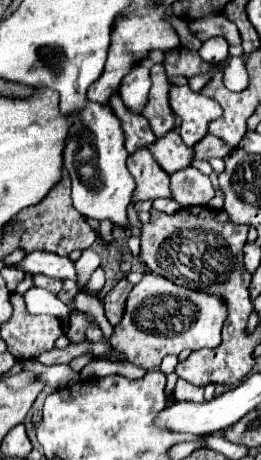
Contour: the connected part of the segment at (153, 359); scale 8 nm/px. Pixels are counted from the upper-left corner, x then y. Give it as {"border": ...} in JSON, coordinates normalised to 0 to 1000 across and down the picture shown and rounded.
{"border":[[[556,591],[548,609],[494,635],[479,687],[433,713],[418,735],[425,783],[441,787],[464,770],[487,787],[579,804],[602,800],[640,770],[686,770],[709,757],[831,757],[847,748],[847,713],[862,696],[870,670],[839,643],[762,630],[709,630],[609,596]]]}

